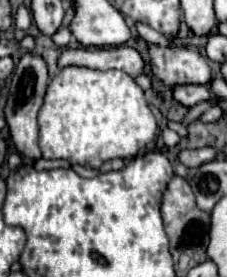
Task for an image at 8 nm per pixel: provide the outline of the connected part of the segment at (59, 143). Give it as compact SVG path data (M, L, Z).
M64 67L48 85L38 115L40 151L44 159L66 159L100 169L108 159L136 157L156 137L156 119L144 91L124 71L94 71L88 67Z

